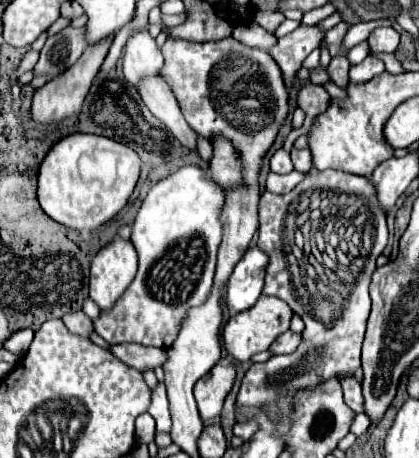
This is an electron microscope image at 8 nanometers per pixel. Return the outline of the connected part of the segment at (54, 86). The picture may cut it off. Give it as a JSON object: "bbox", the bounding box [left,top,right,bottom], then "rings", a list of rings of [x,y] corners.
{"bbox":[31,39,111,125],"rings":[[[103,39],[103,41],[95,43],[95,45],[89,45],[83,51],[83,55],[77,59],[75,65],[71,65],[67,71],[59,73],[51,81],[47,81],[41,89],[37,89],[35,95],[33,95],[33,107],[31,107],[33,121],[47,125],[47,123],[57,123],[59,119],[77,115],[81,111],[83,99],[85,99],[85,95],[87,95],[87,91],[89,91],[95,75],[99,73],[101,65],[103,65],[103,59],[105,59],[109,47],[111,47],[111,39]]]}

